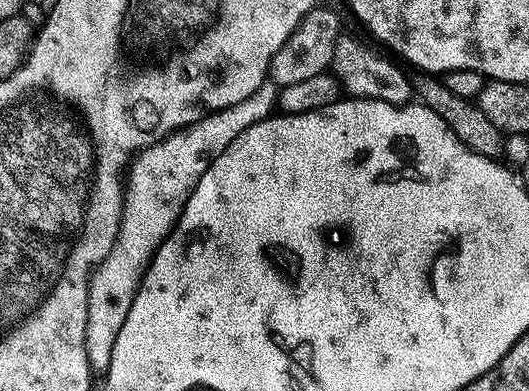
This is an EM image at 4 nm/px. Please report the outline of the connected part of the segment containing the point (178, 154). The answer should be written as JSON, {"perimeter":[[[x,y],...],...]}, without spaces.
{"perimeter":[[[273,82],[261,84],[251,96],[244,98],[244,102],[230,104],[226,108],[221,108],[219,112],[209,112],[187,128],[169,132],[156,143],[141,149],[129,161],[128,175],[124,180],[122,216],[118,222],[117,239],[110,252],[91,272],[87,290],[86,354],[95,373],[105,373],[107,366],[112,362],[116,334],[120,334],[120,326],[124,326],[124,318],[128,318],[128,310],[132,306],[132,298],[138,294],[142,276],[146,273],[146,268],[156,250],[165,242],[166,235],[173,230],[175,222],[180,218],[182,207],[188,202],[196,182],[200,182],[204,170],[208,170],[210,161],[215,160],[247,126],[265,120],[271,115],[276,106],[278,89],[279,85]]]}

